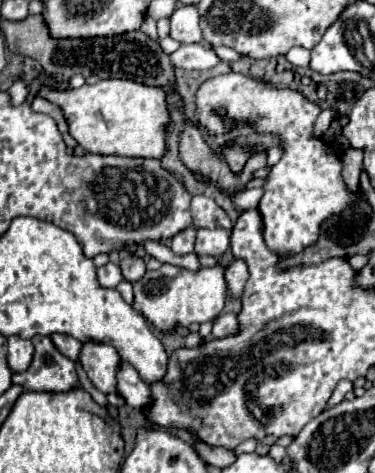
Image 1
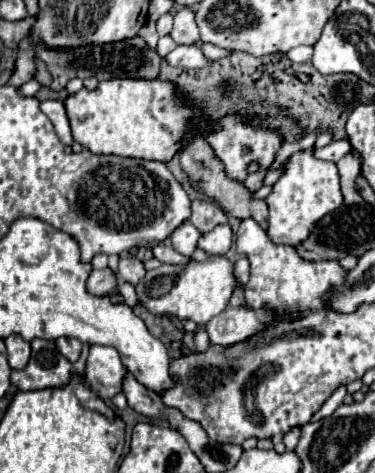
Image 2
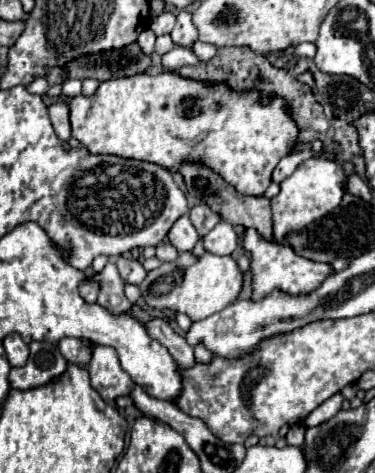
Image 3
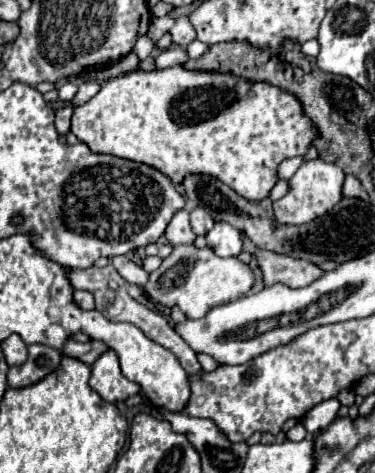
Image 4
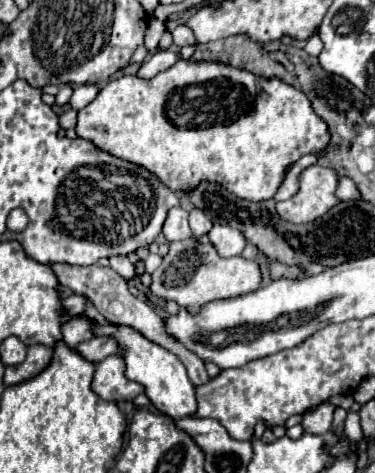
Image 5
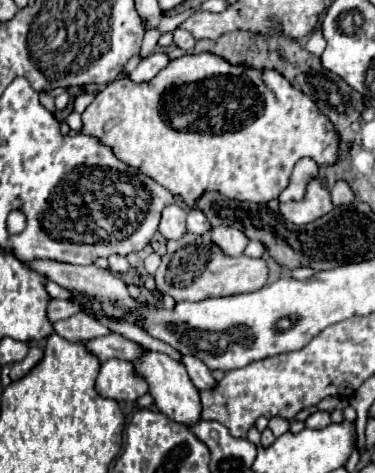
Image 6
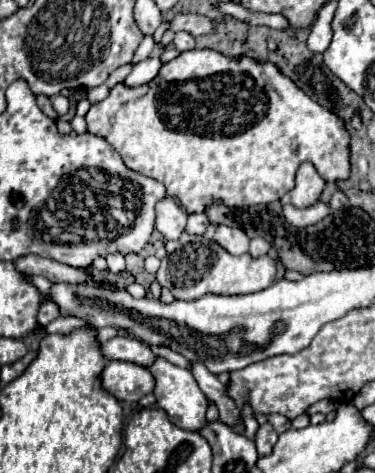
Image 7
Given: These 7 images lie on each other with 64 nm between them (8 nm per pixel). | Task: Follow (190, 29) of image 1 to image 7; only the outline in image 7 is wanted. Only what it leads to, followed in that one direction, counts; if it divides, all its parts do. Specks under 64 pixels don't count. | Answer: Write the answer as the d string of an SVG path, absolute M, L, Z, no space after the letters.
M176 32L174 36L174 46L184 52L184 50L192 50L194 48L194 38L188 32Z

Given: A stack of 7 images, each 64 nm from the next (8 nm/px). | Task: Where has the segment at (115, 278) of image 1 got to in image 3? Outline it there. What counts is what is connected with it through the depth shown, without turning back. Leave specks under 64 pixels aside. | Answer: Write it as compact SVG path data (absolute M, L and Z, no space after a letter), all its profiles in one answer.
M88 268L86 272L90 274L90 278L80 286L80 294L82 294L82 298L84 298L86 302L96 302L98 292L100 292L100 282L96 282L96 280L94 280L94 276L96 276L94 268Z

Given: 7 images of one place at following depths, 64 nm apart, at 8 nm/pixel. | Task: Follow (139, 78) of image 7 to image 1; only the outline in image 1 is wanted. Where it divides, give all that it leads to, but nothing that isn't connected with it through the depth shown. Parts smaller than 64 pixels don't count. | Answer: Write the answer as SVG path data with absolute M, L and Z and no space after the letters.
M204 42L180 46L174 54L170 54L170 58L176 68L184 68L184 70L210 70L222 62L216 56L214 48Z

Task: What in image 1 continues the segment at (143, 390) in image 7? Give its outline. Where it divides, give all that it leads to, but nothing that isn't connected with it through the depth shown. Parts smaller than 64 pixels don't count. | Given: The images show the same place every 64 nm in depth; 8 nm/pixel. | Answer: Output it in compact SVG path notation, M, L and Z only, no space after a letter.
M82 344L76 360L88 374L90 382L104 394L116 390L116 370L120 356L112 346L104 344Z

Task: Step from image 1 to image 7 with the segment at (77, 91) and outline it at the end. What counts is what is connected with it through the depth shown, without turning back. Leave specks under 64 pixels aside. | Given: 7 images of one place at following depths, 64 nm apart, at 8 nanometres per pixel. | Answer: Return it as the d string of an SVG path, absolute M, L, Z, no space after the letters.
M216 50L182 52L178 58L164 64L160 68L158 76L148 84L142 84L142 86L136 86L136 88L128 88L124 82L116 84L104 100L90 106L90 110L86 114L86 124L88 124L88 132L102 136L120 154L120 158L124 160L124 164L130 170L136 170L136 172L140 172L148 178L162 182L166 186L166 194L172 196L172 198L178 198L180 204L186 208L186 212L204 212L206 204L218 202L218 200L222 200L226 206L238 206L238 208L240 206L254 206L254 204L270 204L274 200L280 200L294 186L296 168L302 162L312 162L324 180L344 180L344 178L348 178L348 172L350 172L350 166L348 166L348 154L350 154L348 142L350 142L350 138L348 138L348 132L346 132L342 120L336 114L332 114L324 106L314 102L310 96L306 96L288 76L284 76L272 64L258 64L252 58L246 58L246 56L232 60L232 58L228 58L228 56L224 56Z

